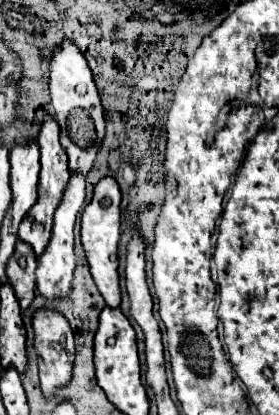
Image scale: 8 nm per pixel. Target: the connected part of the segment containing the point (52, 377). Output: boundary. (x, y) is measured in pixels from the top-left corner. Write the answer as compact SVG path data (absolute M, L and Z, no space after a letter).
M41 307L33 313L33 331L35 331L33 347L37 351L37 361L39 361L41 389L45 397L53 397L53 391L57 387L63 387L71 381L71 369L73 369L73 359L75 359L73 331L71 331L69 321L63 317L63 313L55 309L47 309L47 307Z

